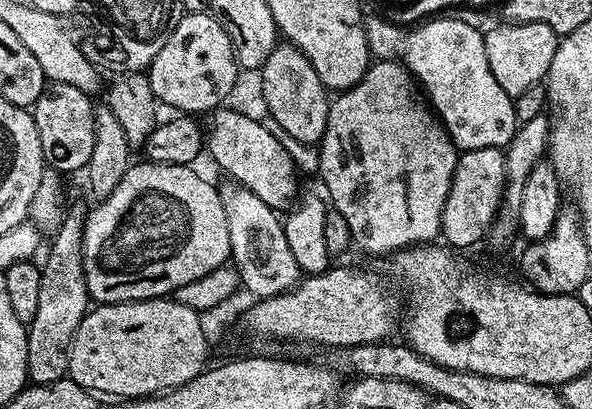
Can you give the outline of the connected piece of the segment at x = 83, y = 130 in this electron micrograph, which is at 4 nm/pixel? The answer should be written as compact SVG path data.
M52 84L34 103L33 116L37 135L41 135L44 162L60 175L86 170L95 142L95 110L85 91L68 85Z

